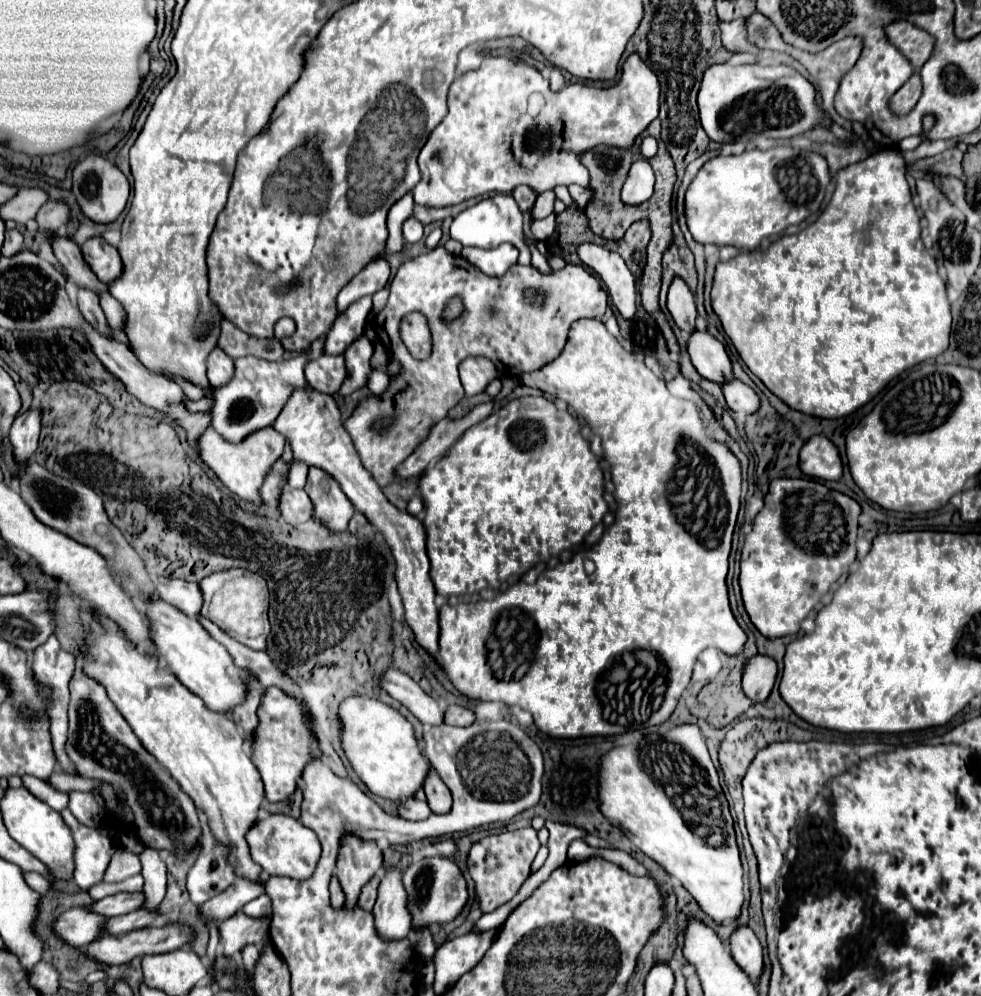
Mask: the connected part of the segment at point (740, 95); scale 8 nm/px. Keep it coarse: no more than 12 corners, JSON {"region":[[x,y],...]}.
{"region":[[718,64],[698,92],[708,138],[792,138],[820,120],[788,66]]}

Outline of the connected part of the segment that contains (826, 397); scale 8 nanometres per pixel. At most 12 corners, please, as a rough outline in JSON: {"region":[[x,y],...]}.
{"region":[[904,158],[718,262],[712,310],[792,410],[948,348]]}

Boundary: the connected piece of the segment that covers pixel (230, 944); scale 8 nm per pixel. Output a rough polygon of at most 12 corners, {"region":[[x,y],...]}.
{"region":[[242,910],[220,924],[224,954],[264,944],[270,918]]}

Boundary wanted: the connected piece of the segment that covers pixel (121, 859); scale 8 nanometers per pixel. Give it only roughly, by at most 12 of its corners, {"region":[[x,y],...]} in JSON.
{"region":[[118,849],[104,882],[122,882],[140,874],[140,860]]}

